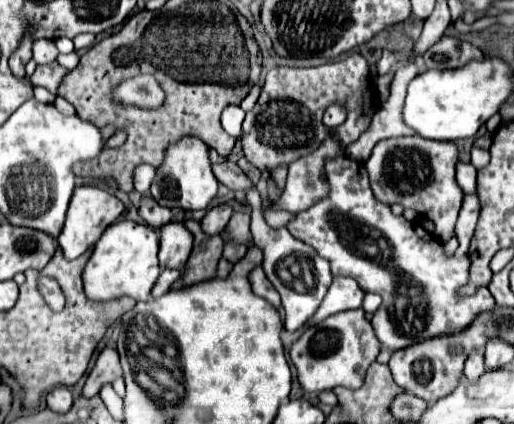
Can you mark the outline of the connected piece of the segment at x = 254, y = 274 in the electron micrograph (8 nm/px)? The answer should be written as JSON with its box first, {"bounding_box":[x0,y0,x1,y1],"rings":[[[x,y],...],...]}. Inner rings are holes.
{"bounding_box":[250,268,276,308],"rings":[[[254,268],[250,272],[250,284],[252,284],[252,290],[254,290],[256,296],[268,300],[276,308],[276,288],[268,282],[268,278],[266,278],[262,268]]]}

